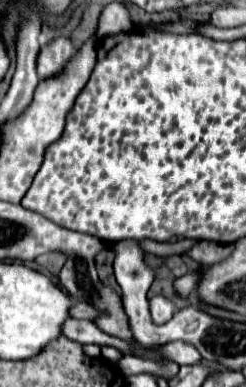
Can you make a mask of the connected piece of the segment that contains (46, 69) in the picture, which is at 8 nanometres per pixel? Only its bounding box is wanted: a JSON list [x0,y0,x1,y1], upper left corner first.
[37,37,77,79]

